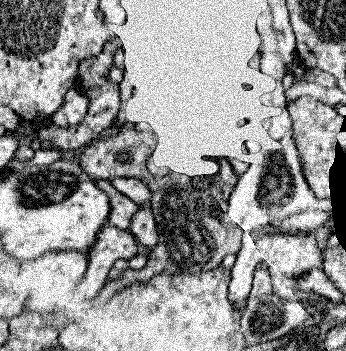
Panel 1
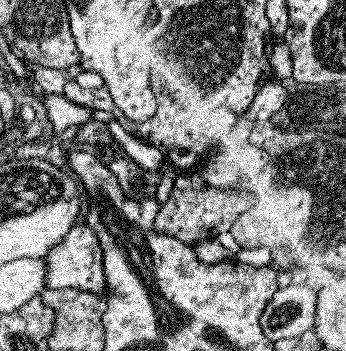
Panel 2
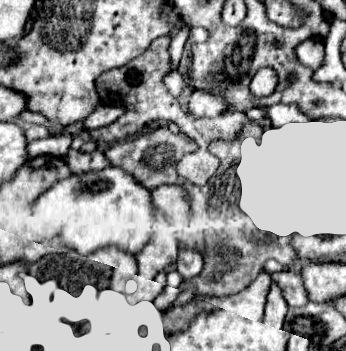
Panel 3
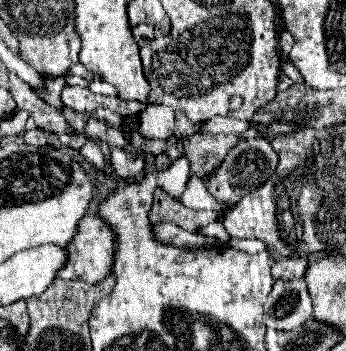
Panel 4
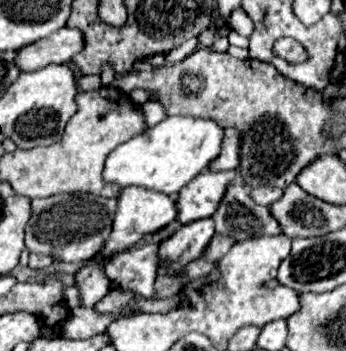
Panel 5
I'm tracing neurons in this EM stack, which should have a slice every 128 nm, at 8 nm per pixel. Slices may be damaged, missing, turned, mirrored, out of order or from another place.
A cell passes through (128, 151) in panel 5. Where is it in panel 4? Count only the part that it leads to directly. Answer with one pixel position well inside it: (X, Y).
(22, 198)

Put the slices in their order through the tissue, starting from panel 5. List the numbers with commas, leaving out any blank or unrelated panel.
5, 3, 1, 4, 2

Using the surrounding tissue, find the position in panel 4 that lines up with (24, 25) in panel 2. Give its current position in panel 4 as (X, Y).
(18, 19)

